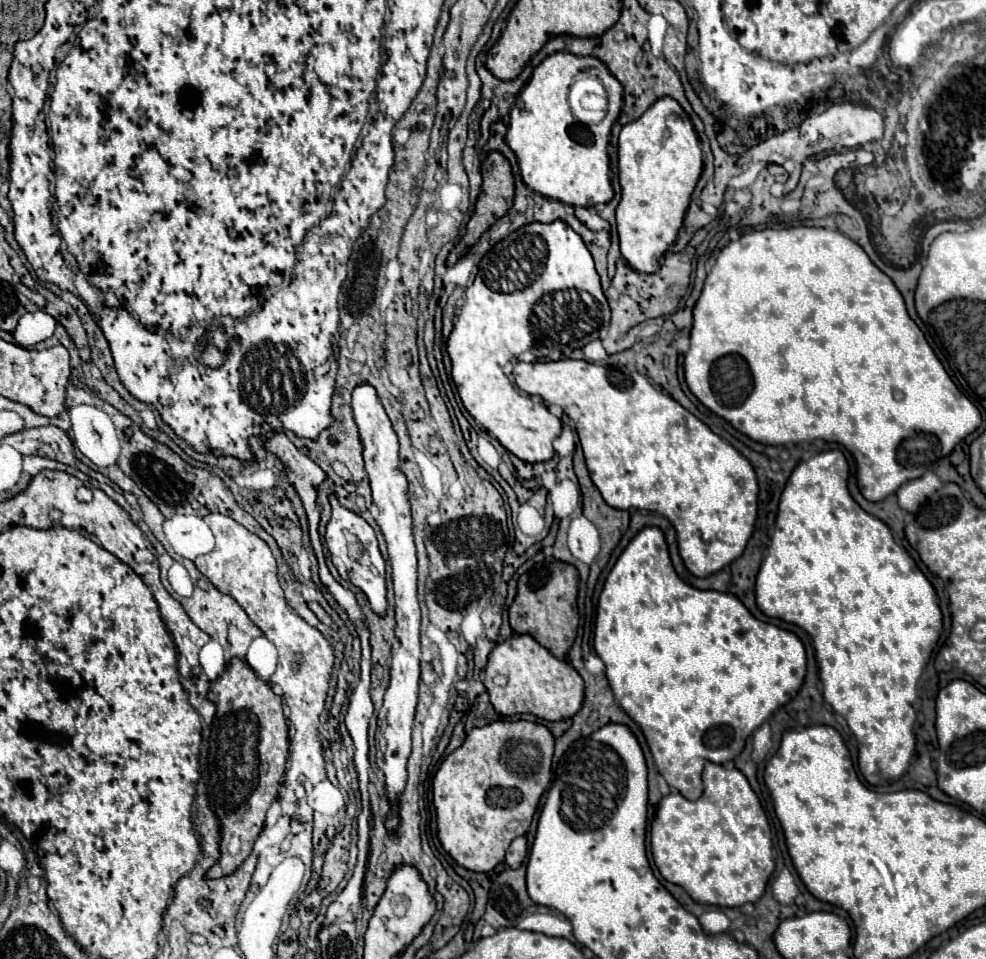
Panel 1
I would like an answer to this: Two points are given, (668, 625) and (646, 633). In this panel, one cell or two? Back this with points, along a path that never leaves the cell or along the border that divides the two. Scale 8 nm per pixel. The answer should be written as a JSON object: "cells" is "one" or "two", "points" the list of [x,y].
{"cells":"one","points":[[662,622]]}

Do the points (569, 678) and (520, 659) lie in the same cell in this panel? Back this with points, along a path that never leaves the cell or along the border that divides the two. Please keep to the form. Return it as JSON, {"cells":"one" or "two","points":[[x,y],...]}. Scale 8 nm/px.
{"cells":"one","points":[[547,664],[522,657]]}

